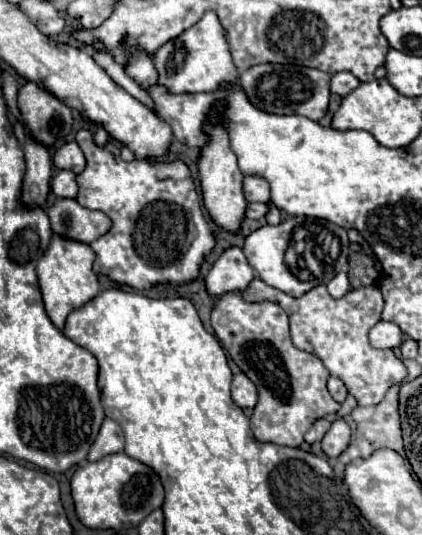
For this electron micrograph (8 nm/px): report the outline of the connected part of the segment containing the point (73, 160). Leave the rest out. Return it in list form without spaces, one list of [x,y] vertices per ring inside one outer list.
[[[67,142],[55,152],[53,164],[61,170],[71,170],[75,174],[81,174],[85,168],[85,156],[77,142]]]

